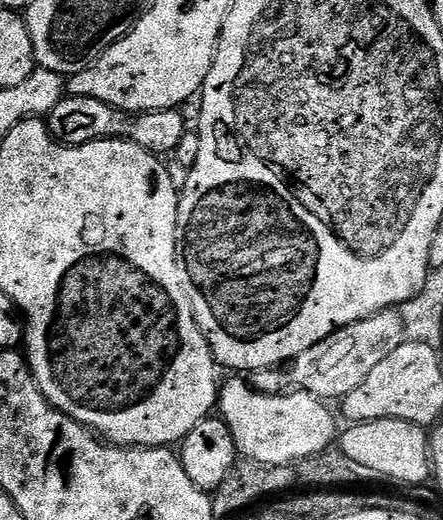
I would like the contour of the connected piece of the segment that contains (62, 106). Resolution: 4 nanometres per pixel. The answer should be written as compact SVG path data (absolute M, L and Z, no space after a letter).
M67 95L49 112L48 131L57 143L69 144L71 148L97 140L117 138L136 142L136 146L162 158L165 157L165 152L166 155L172 154L176 146L180 146L180 138L184 138L188 130L188 124L180 113L178 108L165 108L155 112L131 114L121 112L120 109L108 106L96 98Z

